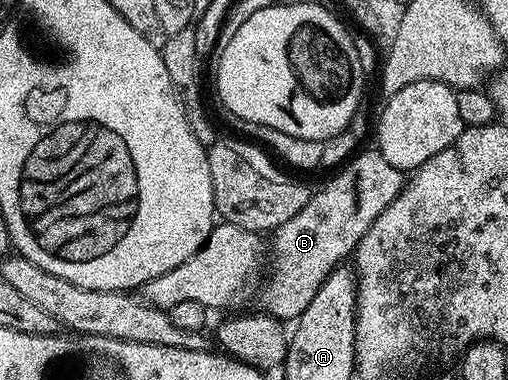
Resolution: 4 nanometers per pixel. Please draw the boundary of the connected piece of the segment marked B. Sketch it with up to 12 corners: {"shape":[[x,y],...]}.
{"shape":[[377,151],[347,160],[273,230],[261,312],[312,303],[400,195]]}

